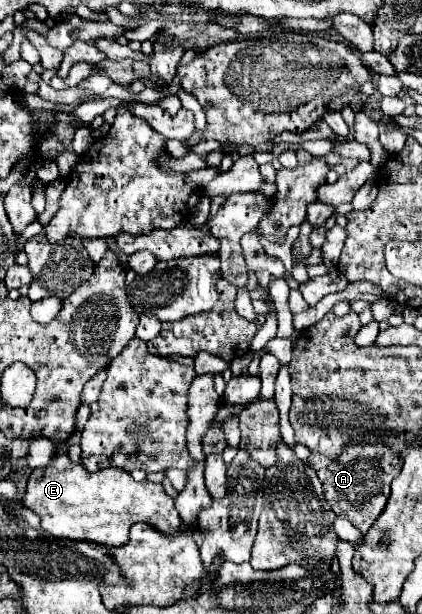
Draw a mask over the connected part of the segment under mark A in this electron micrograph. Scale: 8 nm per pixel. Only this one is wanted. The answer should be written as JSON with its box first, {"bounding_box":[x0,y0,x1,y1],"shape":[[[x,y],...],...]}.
{"bounding_box":[309,443,403,533],"shape":[[[347,443],[337,459],[311,453],[309,465],[323,481],[323,493],[331,509],[347,517],[361,533],[367,533],[389,499],[389,487],[397,475],[395,467],[401,467],[403,459],[387,443]]]}

